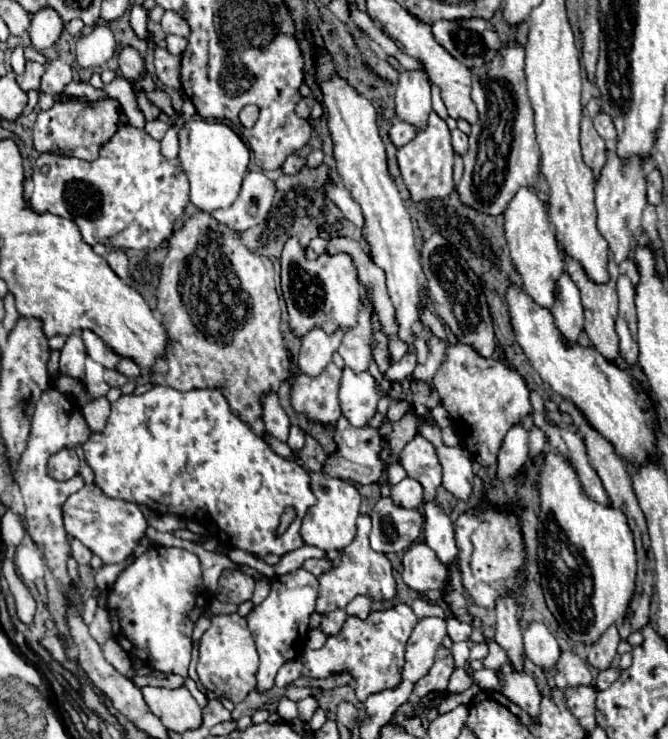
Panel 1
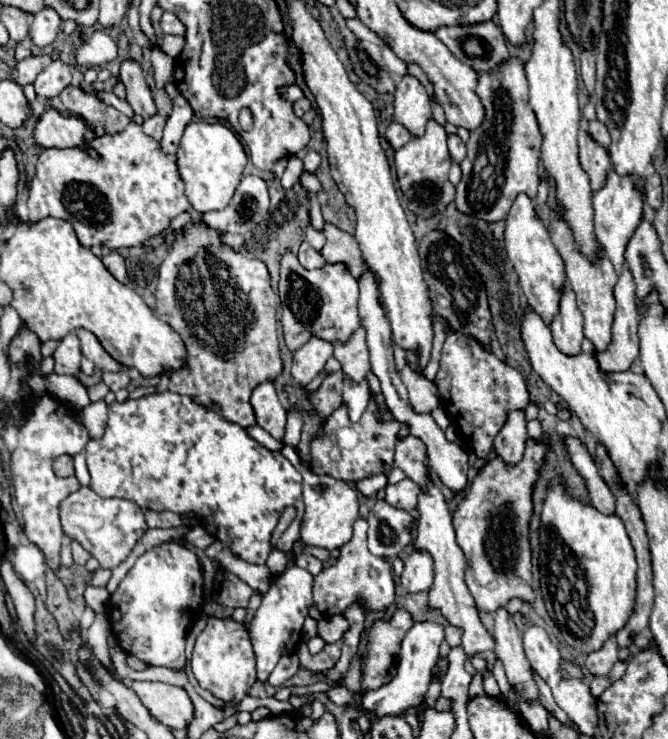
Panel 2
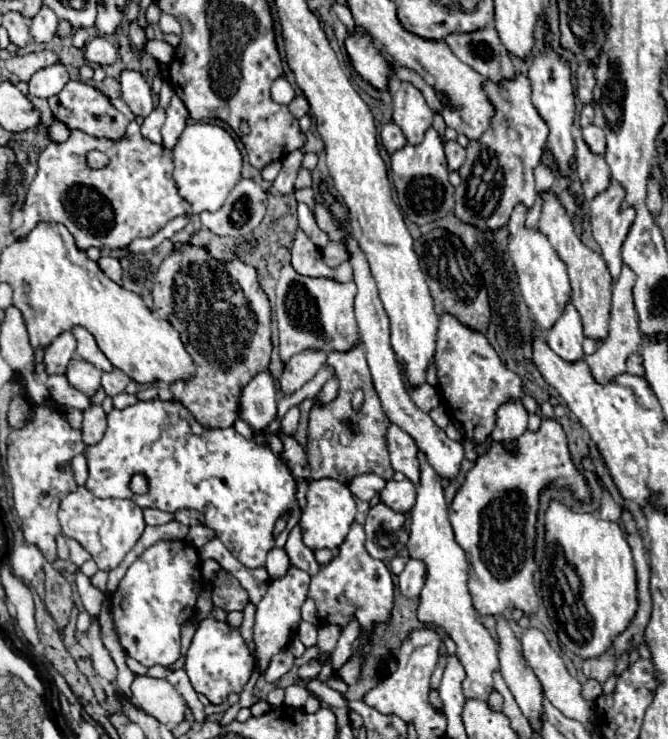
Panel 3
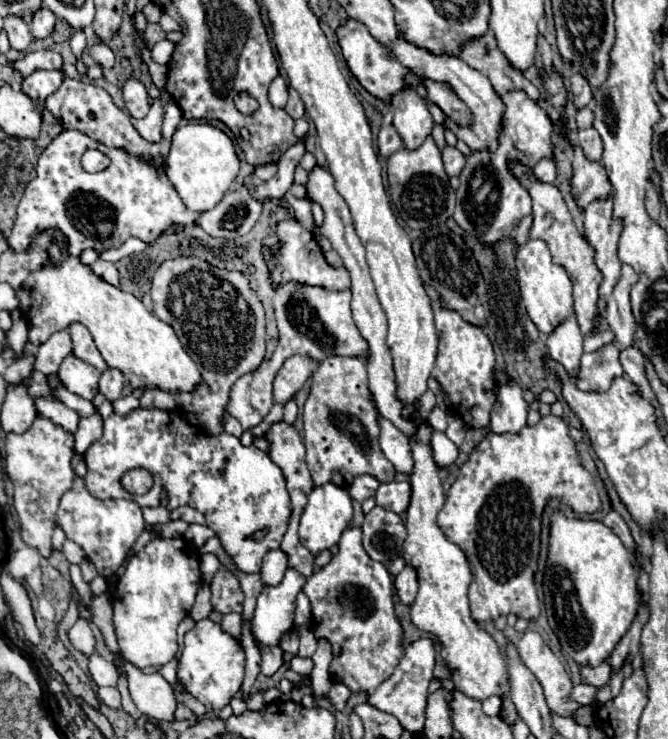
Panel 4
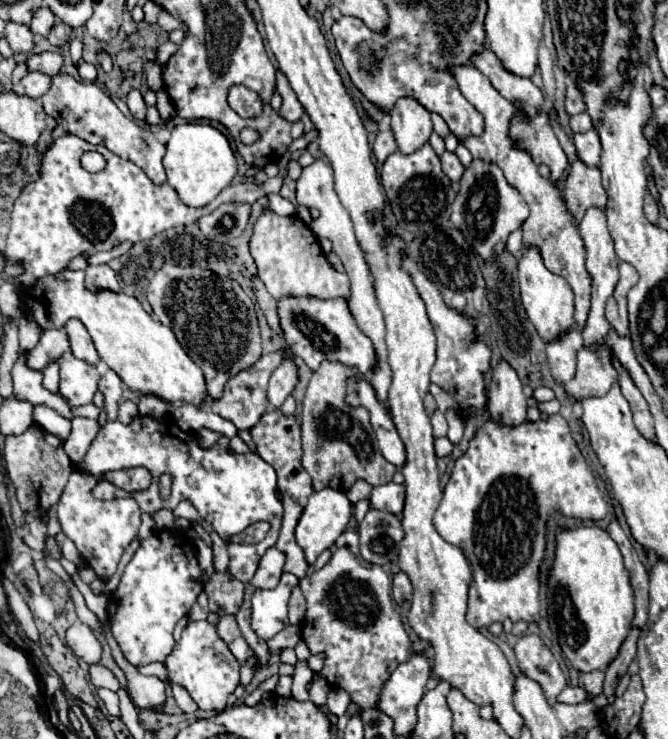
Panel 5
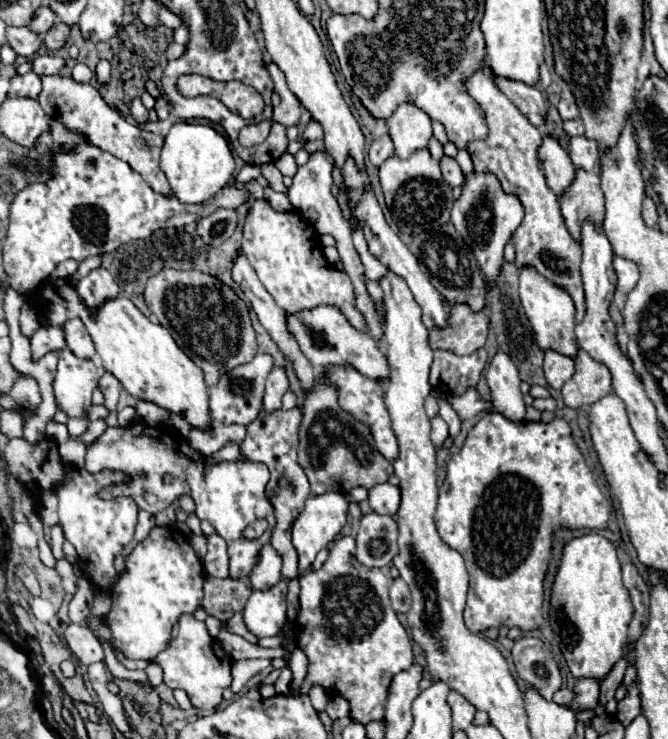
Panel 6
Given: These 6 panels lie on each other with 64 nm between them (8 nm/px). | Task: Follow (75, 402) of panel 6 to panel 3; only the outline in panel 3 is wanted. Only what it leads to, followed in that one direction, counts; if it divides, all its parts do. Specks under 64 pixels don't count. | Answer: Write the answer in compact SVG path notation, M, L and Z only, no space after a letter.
M74 356L68 362L66 374L64 374L70 382L70 386L74 386L76 390L84 392L88 398L92 398L96 394L96 390L100 388L100 376L102 372L98 368L94 368L92 364L80 360L78 356Z

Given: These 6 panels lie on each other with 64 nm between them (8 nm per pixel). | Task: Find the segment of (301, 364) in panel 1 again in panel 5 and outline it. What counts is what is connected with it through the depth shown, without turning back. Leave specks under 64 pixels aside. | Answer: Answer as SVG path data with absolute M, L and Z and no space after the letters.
M284 360L270 376L268 382L268 402L272 408L280 408L286 400L286 396L292 394L294 386L296 386L298 374L296 374L296 366L292 360Z

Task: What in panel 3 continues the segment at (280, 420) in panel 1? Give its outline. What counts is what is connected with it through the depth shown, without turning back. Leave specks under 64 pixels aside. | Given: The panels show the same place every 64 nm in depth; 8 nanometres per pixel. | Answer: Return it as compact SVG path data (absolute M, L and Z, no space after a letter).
M268 370L250 378L238 396L238 416L252 428L264 428L276 414L276 388Z

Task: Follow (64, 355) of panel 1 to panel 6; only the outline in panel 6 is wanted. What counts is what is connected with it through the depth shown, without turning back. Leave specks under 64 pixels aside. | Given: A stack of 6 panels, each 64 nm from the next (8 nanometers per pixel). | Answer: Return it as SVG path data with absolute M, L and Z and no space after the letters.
M40 326L30 336L30 348L34 358L42 358L46 352L60 350L64 346L66 346L66 340L64 340L64 330L60 326Z

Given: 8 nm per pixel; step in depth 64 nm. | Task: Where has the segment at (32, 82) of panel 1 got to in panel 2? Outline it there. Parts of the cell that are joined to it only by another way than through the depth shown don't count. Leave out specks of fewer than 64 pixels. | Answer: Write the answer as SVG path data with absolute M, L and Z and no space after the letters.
M42 54L42 56L30 56L30 58L24 58L24 60L20 60L18 64L16 64L16 82L20 84L20 86L24 86L24 84L32 84L32 80L48 66L52 62L52 58L50 56L46 56L46 54Z

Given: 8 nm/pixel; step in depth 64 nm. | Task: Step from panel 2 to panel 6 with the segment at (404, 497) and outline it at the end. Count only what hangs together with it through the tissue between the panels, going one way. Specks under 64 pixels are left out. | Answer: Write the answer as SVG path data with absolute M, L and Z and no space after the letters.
M384 482L376 484L374 488L368 490L368 504L372 512L376 514L396 514L396 508L400 506L400 488Z

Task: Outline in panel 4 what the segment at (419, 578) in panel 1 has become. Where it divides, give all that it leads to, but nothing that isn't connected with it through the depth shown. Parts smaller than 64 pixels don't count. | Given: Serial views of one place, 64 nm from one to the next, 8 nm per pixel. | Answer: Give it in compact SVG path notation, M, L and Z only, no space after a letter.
M404 568L396 578L394 578L394 586L396 586L396 594L400 598L402 604L410 606L412 600L416 598L416 572L412 572L412 568Z

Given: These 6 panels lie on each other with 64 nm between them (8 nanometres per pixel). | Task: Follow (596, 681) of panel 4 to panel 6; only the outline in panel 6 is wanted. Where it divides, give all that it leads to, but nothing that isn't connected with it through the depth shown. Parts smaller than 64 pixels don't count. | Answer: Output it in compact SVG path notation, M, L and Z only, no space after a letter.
M578 680L574 686L574 700L570 704L572 710L592 710L598 704L600 686L596 680Z

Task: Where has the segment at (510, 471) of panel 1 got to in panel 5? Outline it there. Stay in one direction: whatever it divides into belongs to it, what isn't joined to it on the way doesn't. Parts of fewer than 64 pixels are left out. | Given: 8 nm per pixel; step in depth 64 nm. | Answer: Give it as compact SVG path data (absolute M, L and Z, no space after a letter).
M500 360L492 368L488 410L492 420L504 420L504 424L526 422L526 396L522 392L522 382L506 360Z

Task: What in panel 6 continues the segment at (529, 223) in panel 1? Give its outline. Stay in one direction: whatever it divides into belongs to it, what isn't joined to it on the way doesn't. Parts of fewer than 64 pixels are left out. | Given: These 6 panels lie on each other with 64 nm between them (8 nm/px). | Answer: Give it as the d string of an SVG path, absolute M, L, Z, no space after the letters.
M522 268L522 272L520 272L520 302L532 324L538 348L544 352L554 350L554 352L564 354L574 360L580 348L578 348L576 336L574 336L576 322L574 322L572 298L562 288L556 288L556 284L548 284L548 280L544 280L544 276L540 276L534 268Z

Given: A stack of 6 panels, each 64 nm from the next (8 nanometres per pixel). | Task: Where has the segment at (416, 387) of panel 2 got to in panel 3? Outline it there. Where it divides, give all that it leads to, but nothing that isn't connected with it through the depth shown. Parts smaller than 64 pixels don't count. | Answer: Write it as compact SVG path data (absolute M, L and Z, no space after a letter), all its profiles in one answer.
M424 384L424 388L416 388L416 392L408 392L408 394L422 412L430 412L440 404L440 392L430 384Z

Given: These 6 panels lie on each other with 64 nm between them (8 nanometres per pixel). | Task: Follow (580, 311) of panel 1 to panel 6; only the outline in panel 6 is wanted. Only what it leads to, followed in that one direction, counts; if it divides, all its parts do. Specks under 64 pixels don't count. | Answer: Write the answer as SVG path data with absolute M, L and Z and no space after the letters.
M548 350L544 354L544 376L548 380L548 386L554 390L560 390L564 382L568 382L574 374L574 362L566 356L560 356L558 352Z

